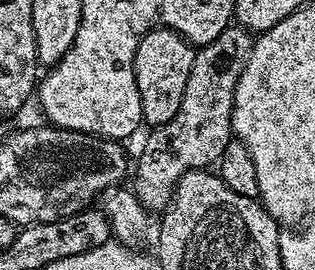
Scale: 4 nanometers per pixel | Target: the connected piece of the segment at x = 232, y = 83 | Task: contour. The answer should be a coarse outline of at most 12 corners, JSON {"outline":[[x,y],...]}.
{"outline":[[231,24],[194,53],[183,104],[148,131],[131,189],[164,211],[220,162],[254,35]]}

